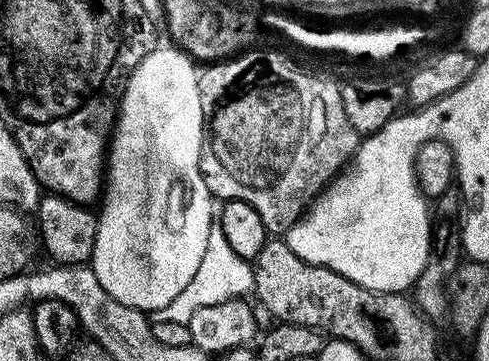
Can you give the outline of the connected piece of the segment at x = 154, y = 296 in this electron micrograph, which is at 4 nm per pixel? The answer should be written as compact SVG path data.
M157 47L138 63L138 67L128 77L128 83L124 86L124 95L120 99L120 111L114 126L114 132L110 138L110 148L106 153L106 184L102 189L102 202L104 206L98 209L97 235L93 245L93 253L90 267L102 283L102 287L111 297L118 299L118 303L126 303L126 307L134 307L145 314L155 314L166 303L171 303L183 289L188 286L190 279L198 272L202 263L202 255L206 255L206 242L210 239L210 227L214 224L214 198L212 192L206 187L200 170L200 152L202 151L202 139L204 138L204 116L202 115L202 95L200 94L200 73L183 49L171 47L163 49Z

